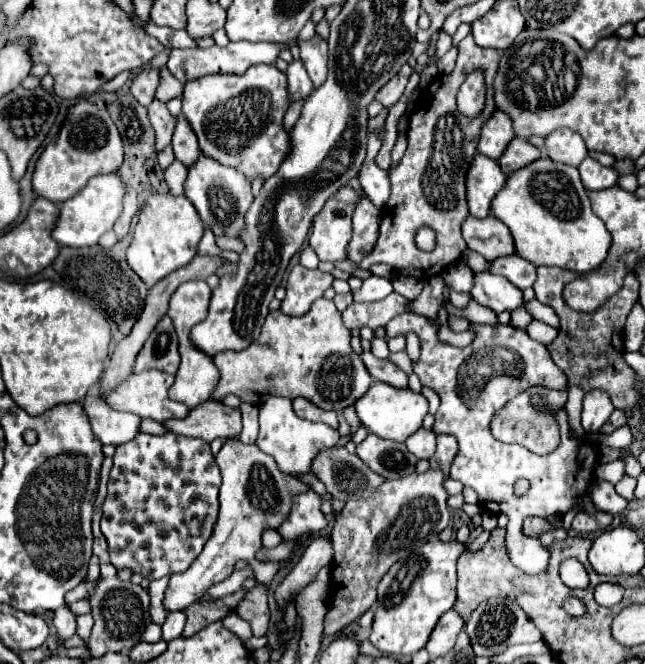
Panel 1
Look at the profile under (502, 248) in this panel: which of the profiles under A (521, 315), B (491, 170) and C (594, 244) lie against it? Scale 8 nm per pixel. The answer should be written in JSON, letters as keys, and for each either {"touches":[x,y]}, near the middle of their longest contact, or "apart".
{"A":"apart","B":{"touches":[479,218]},"C":{"touches":[508,230]}}

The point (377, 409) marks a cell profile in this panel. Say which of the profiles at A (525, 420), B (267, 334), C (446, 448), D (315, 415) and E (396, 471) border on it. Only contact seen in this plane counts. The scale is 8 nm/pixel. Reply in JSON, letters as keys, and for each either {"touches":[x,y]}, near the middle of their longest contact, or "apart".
{"A":"apart","B":{"touches":[380,381]},"C":"apart","D":"apart","E":{"touches":[386,439]}}

